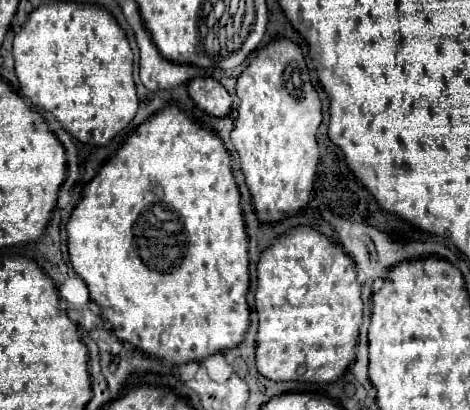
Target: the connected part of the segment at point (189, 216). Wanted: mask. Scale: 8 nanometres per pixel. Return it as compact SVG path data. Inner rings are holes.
M168 102L162 110L146 118L136 132L132 132L126 142L116 150L114 158L102 164L98 174L86 184L84 196L80 204L72 210L72 216L66 224L68 232L68 252L70 252L70 264L74 272L86 282L90 290L90 300L96 302L104 310L104 318L112 324L114 334L130 342L134 348L158 356L162 360L168 360L172 364L184 364L184 362L198 362L214 352L224 352L234 346L238 346L244 340L244 332L250 324L250 310L246 304L246 292L250 286L248 276L248 236L244 226L244 216L240 208L240 192L234 182L232 170L230 170L230 154L226 152L222 140L216 132L210 128L200 126L194 118L188 118L180 108L178 102Z

